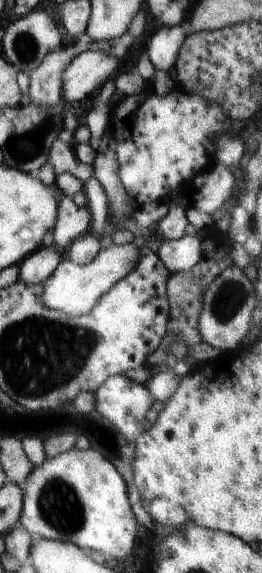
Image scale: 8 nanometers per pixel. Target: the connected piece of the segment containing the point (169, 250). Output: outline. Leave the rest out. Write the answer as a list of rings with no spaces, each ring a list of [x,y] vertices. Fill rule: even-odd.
[[[196,237],[162,242],[155,249],[170,273],[190,271],[200,261],[201,241]]]

